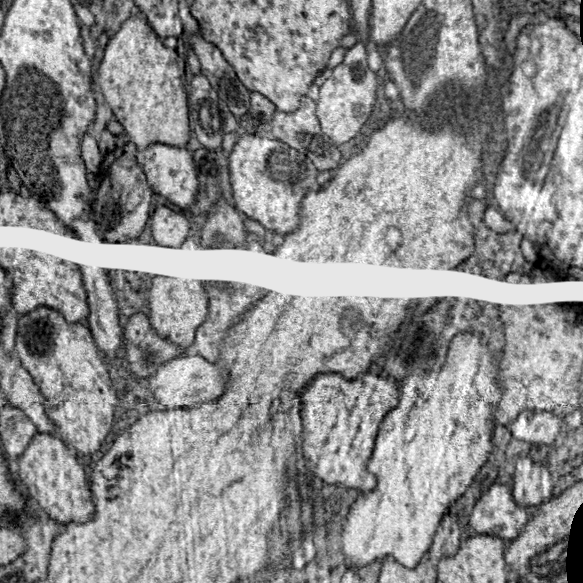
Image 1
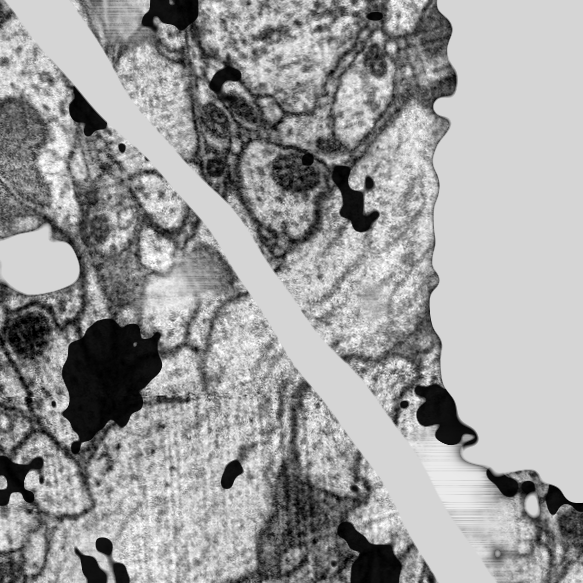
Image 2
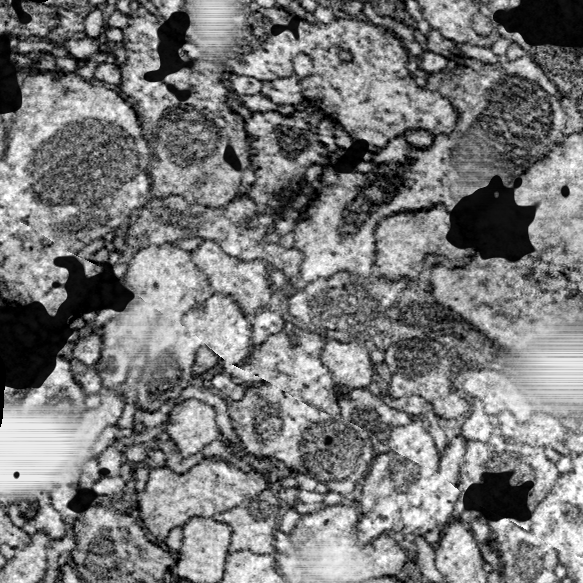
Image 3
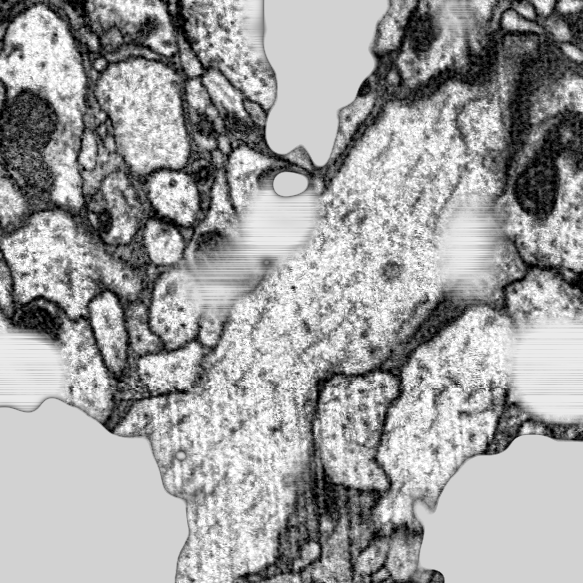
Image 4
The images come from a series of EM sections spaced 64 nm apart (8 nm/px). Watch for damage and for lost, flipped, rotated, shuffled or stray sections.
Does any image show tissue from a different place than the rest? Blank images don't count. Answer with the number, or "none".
3

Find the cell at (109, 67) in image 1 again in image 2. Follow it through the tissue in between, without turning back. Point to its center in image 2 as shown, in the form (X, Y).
(155, 93)

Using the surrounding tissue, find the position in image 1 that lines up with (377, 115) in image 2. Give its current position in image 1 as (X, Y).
(360, 121)

